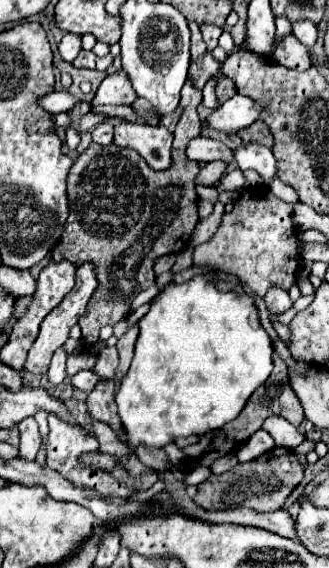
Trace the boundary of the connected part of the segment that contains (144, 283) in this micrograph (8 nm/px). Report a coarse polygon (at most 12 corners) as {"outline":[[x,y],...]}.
{"outline":[[181,91],[171,169],[91,143],[51,261],[95,263],[87,349],[199,221],[201,91]]}

